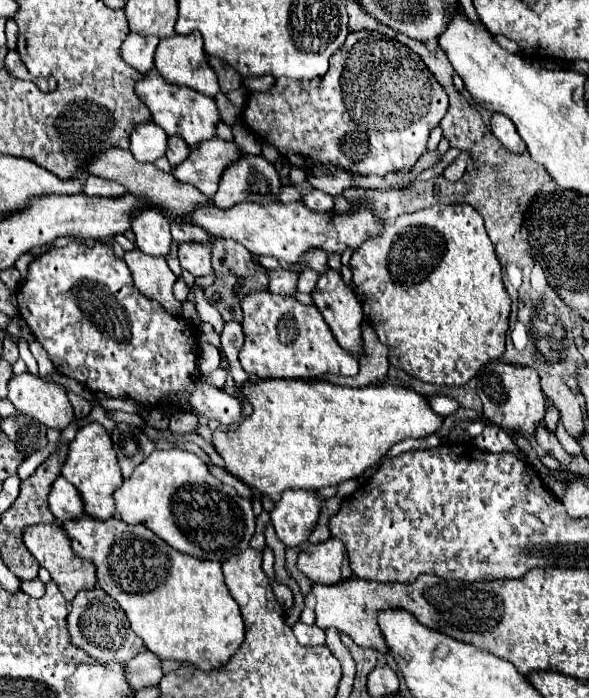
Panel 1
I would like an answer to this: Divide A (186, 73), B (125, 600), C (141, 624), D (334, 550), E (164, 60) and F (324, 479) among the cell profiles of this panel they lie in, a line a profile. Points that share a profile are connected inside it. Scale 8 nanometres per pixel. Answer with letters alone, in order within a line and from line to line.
A E
B C
D
F

